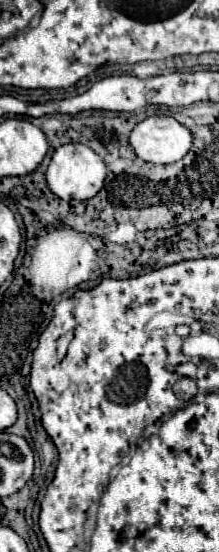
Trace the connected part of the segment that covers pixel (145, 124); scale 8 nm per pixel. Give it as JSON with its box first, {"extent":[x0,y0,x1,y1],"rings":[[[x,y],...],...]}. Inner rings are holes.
{"extent":[130,116,192,164],"rings":[[[148,116],[130,132],[130,146],[150,164],[172,164],[190,150],[192,136],[170,116]]]}

